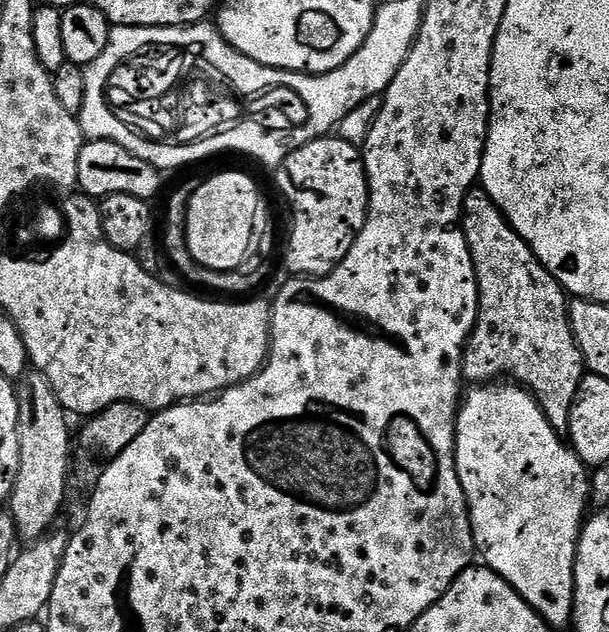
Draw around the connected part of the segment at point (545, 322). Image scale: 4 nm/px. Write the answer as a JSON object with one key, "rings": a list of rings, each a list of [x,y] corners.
{"rings":[[[482,188],[469,190],[464,198],[462,225],[480,289],[480,311],[476,317],[476,327],[469,334],[468,344],[464,348],[463,381],[468,384],[491,384],[503,378],[511,380],[536,395],[542,412],[553,428],[567,431],[572,405],[586,367],[582,352],[572,336],[572,325],[568,319],[570,302],[564,287],[534,256],[532,249],[524,243],[522,236]]]}

